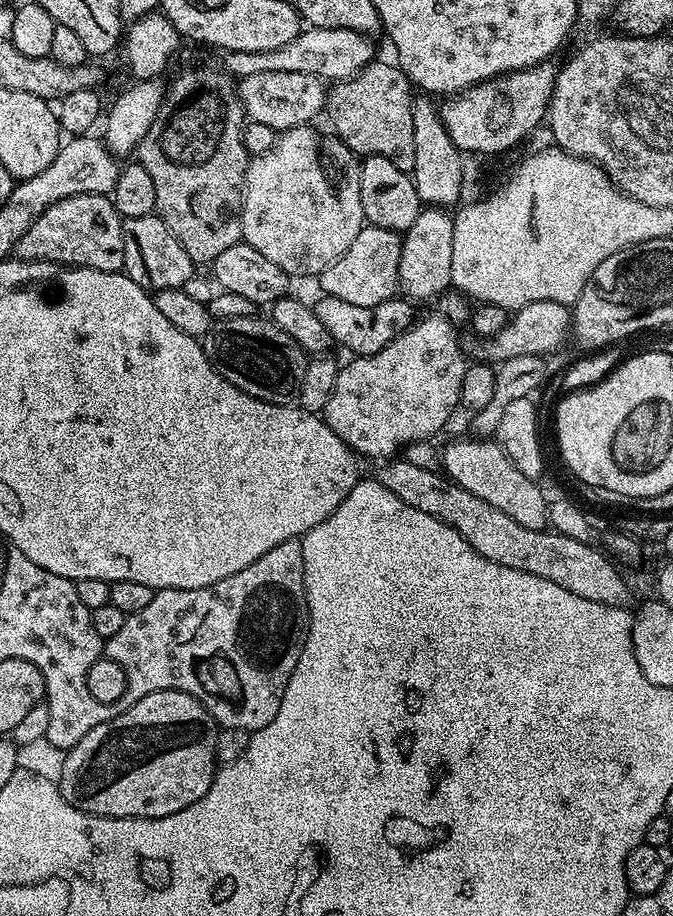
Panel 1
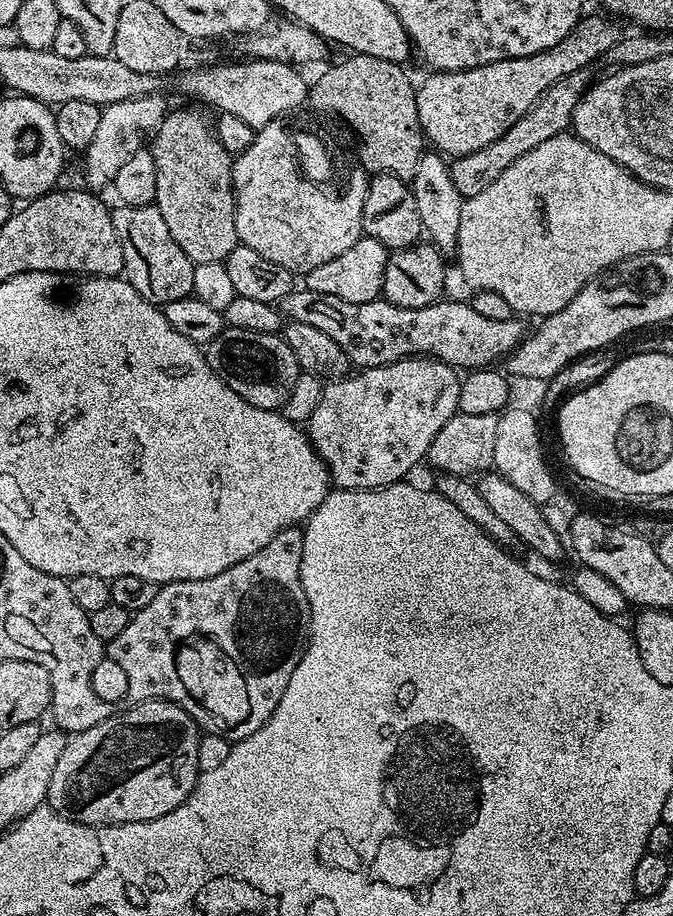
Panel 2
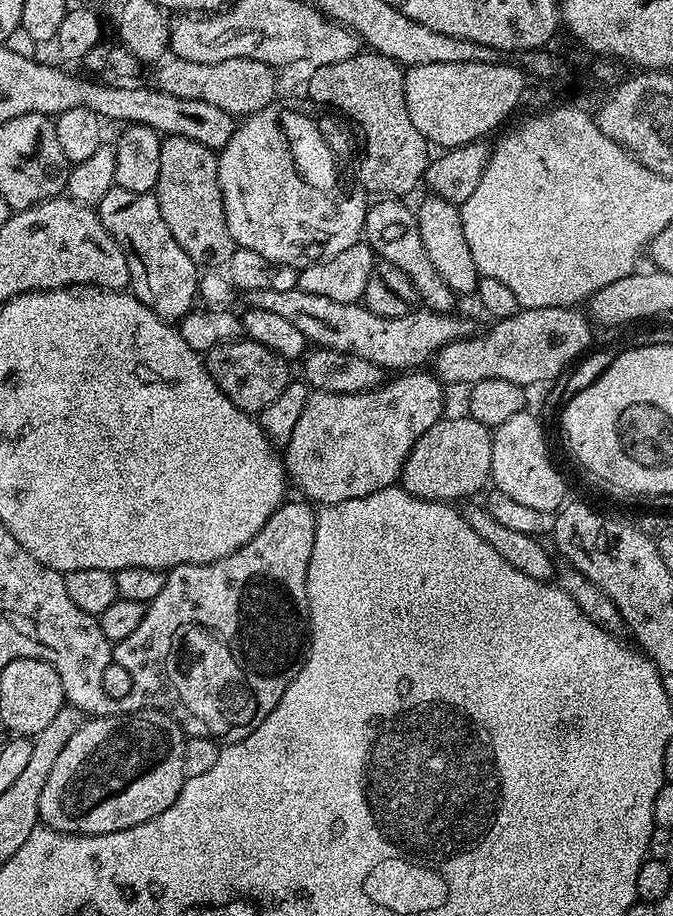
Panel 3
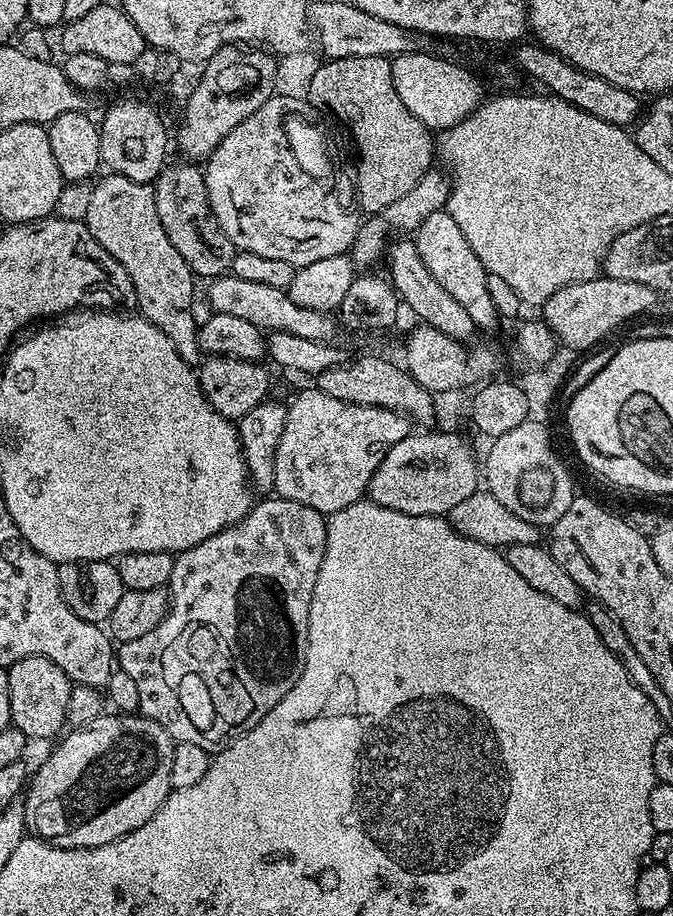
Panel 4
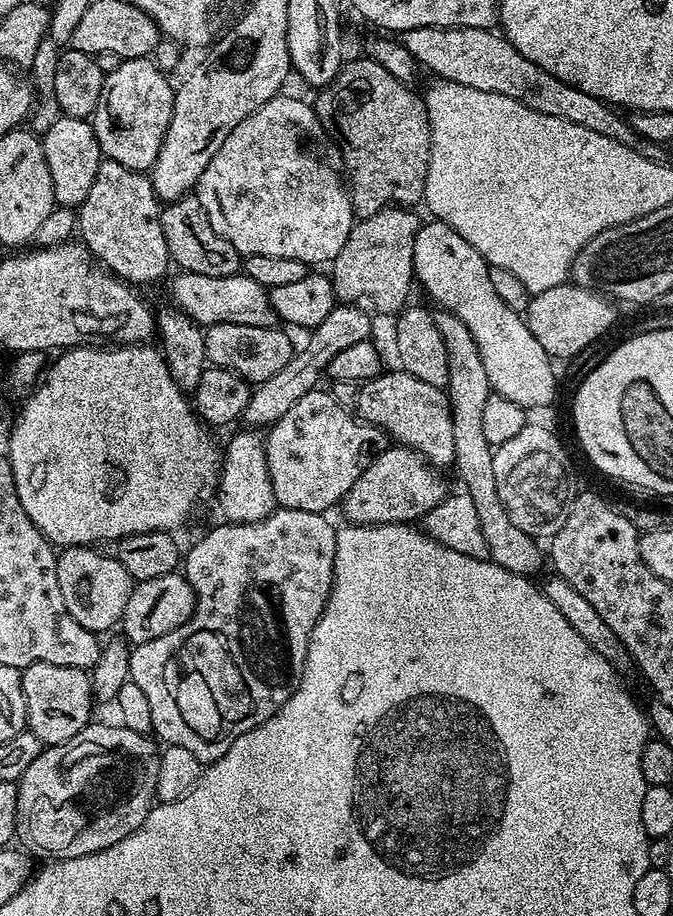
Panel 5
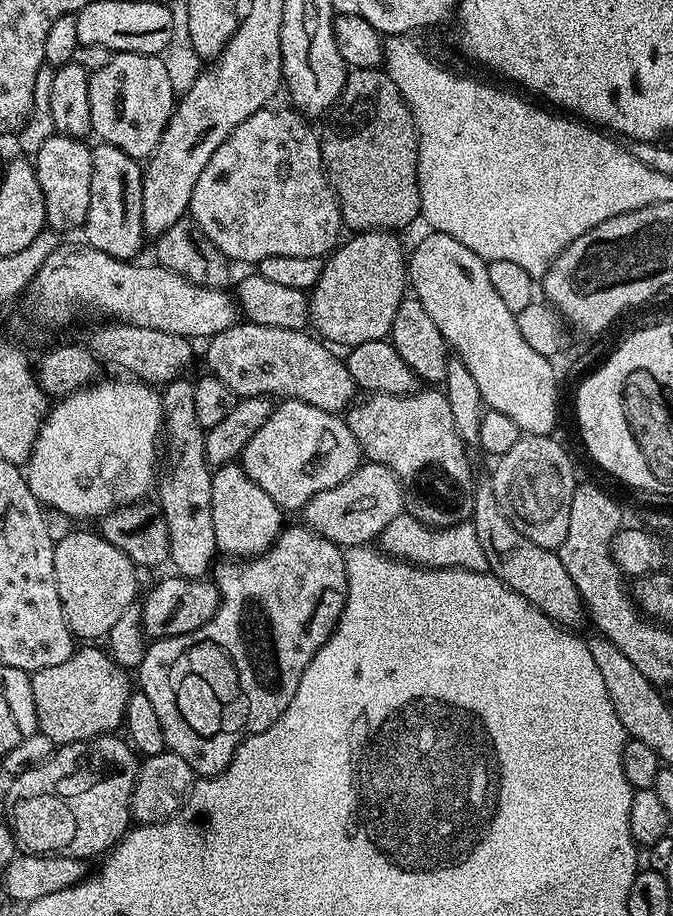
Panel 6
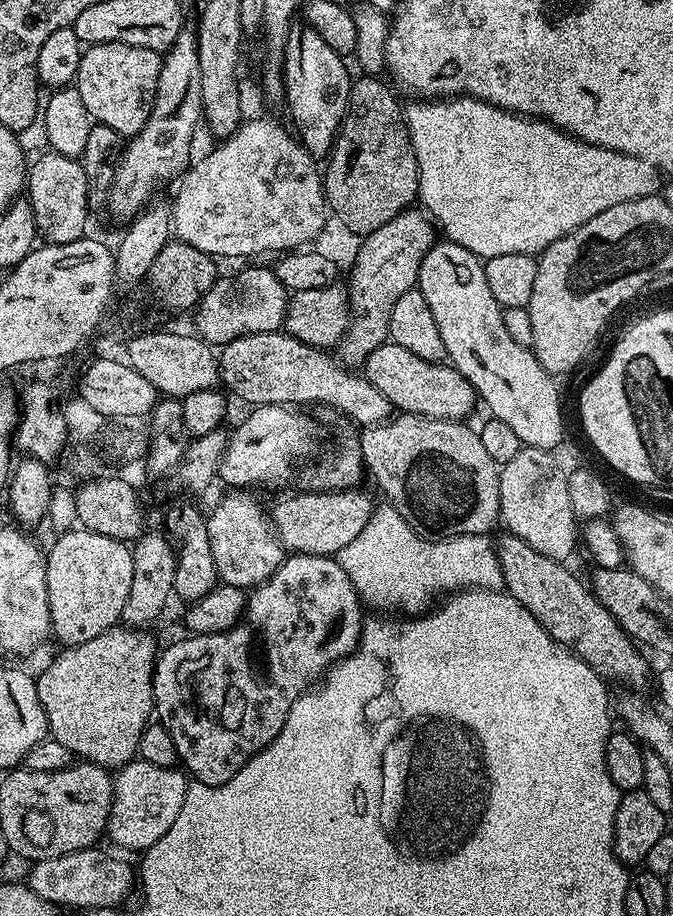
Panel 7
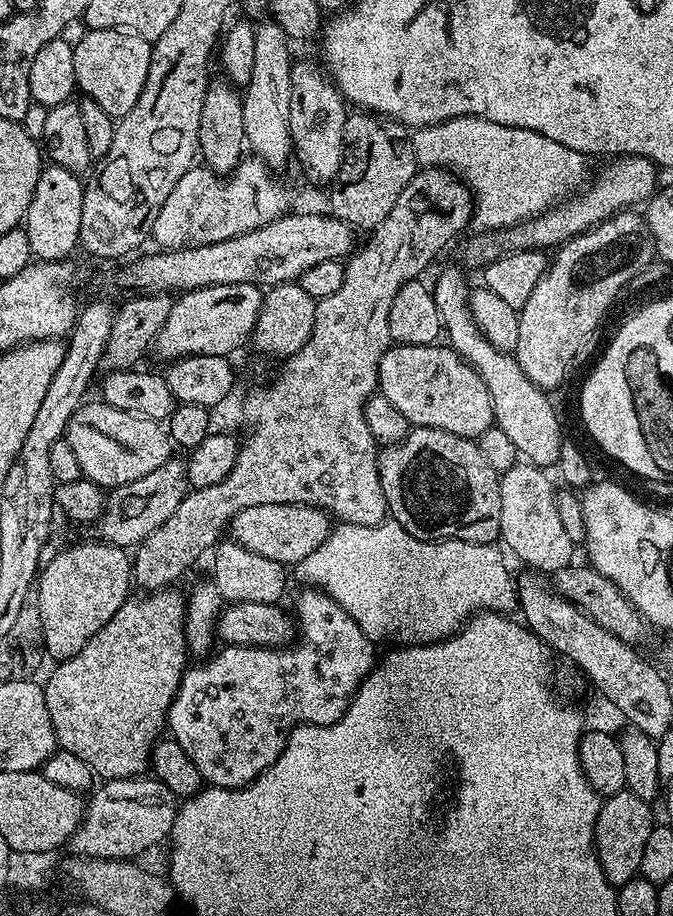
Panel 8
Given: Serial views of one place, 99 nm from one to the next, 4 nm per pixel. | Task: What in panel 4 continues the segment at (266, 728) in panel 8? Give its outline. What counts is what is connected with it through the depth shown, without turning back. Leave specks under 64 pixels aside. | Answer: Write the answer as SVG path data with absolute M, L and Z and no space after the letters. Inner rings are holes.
M271 498L272 500L264 500L253 503L252 508L247 512L237 524L231 524L230 527L224 528L218 534L214 534L210 538L206 538L206 542L198 542L198 546L190 546L184 552L179 553L174 559L174 574L170 574L170 582L166 586L166 591L170 597L170 607L168 615L164 616L162 622L158 626L150 630L143 637L134 638L132 642L119 645L118 662L120 670L130 676L135 683L139 694L139 704L141 715L150 718L152 721L157 721L166 730L168 734L177 743L191 742L196 746L202 746L203 749L209 752L217 751L220 747L230 744L241 736L246 730L250 730L254 726L258 726L258 722L262 722L262 718L266 718L266 714L270 714L270 710L274 710L274 706L278 706L278 702L282 702L282 697L286 695L286 690L290 690L294 686L294 682L298 682L300 670L304 666L304 648L308 644L308 619L310 618L310 598L314 590L314 582L318 582L318 570L322 566L322 558L326 554L326 530L328 529L328 521L325 513L314 510L310 506L302 506L302 502L294 502L293 500L282 500L279 498Z

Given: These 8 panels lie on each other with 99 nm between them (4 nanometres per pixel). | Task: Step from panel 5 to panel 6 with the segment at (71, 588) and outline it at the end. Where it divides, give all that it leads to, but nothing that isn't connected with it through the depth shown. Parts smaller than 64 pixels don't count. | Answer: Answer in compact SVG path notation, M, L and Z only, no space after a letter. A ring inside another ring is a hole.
M92 530L92 532L72 532L69 536L64 536L55 541L56 549L54 550L54 578L58 582L58 598L62 598L62 610L66 614L66 622L70 626L73 636L80 642L96 642L99 638L107 637L110 626L114 626L114 622L118 622L118 618L122 618L122 614L133 607L138 600L138 592L136 596L136 575L138 569L129 556L122 550L118 550L118 546L114 546L110 542L106 542L106 538L100 535L99 531Z

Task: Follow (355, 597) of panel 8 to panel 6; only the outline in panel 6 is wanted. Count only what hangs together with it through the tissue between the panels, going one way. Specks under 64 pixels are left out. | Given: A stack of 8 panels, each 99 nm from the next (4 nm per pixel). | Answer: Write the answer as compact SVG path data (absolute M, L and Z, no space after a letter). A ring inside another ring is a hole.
M405 510L398 518L394 518L394 522L390 522L390 526L386 526L386 530L378 538L378 544L389 556L407 560L409 564L421 568L465 568L471 572L488 571L486 554L482 550L482 545L478 543L478 534L474 534L471 522L445 528L431 528Z

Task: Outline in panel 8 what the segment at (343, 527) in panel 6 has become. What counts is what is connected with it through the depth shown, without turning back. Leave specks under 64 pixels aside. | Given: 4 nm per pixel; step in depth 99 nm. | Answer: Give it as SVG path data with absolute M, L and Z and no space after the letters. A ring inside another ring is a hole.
M267 504L266 506L246 506L246 510L238 510L238 514L230 521L231 539L240 544L246 550L254 550L254 554L262 554L262 558L270 558L274 562L285 566L295 566L306 558L306 554L311 554L313 550L318 550L322 542L331 534L334 524L328 513L314 506L305 504Z

